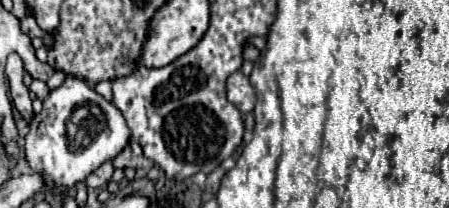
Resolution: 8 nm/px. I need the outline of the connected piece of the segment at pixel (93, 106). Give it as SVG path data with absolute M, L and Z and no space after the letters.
M67 76L65 82L59 88L49 90L47 98L43 100L43 110L39 116L33 116L29 124L29 134L25 136L25 156L31 170L45 170L53 182L61 182L61 186L69 188L77 182L85 180L101 162L113 160L129 142L129 126L121 112L105 100L101 94L97 94L91 86L87 86L85 80Z

